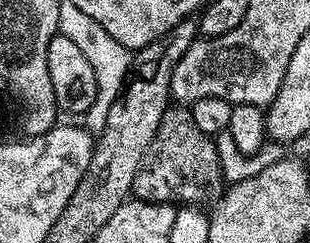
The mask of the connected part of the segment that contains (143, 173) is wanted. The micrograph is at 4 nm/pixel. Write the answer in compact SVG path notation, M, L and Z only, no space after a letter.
M168 109L143 158L143 168L133 180L134 197L140 202L203 202L207 197L210 199L224 182L214 137L201 132L186 109Z

